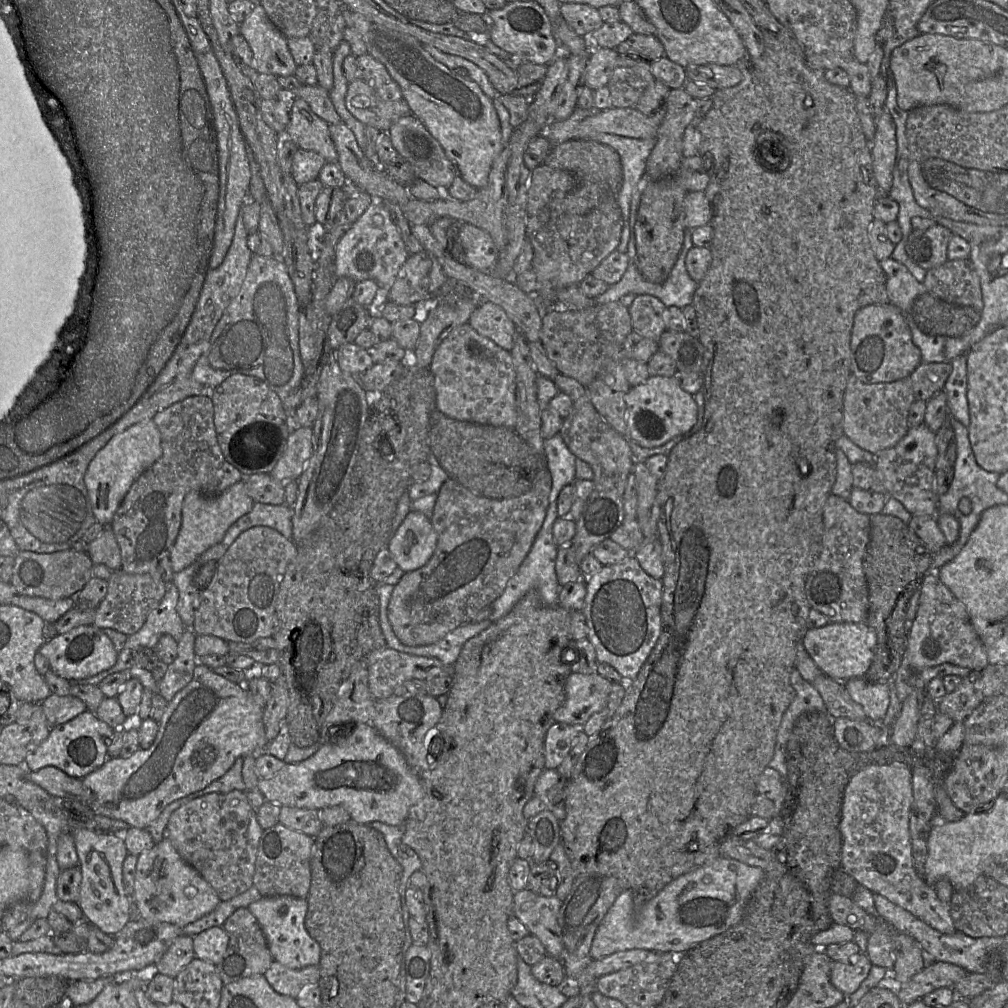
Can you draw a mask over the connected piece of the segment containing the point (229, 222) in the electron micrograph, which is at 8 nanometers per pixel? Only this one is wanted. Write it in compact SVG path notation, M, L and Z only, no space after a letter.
M212 50L196 55L198 66L205 82L217 131L219 154L219 200L214 234L214 244L209 260L209 269L223 262L234 237L235 225L244 203L249 200L251 165L247 143L241 131L238 115L232 101L226 79Z

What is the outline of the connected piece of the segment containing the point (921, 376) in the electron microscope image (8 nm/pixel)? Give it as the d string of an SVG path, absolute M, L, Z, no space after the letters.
M950 362L919 364L909 376L915 398L926 402L942 391L951 371Z

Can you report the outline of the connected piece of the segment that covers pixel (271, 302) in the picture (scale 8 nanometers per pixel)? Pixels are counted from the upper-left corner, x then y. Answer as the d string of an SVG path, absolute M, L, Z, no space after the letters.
M253 254L238 295L217 323L207 348L194 367L194 379L214 389L232 375L249 375L263 381L278 395L288 396L301 385L304 377L299 351L299 316L300 305L285 263L280 257Z

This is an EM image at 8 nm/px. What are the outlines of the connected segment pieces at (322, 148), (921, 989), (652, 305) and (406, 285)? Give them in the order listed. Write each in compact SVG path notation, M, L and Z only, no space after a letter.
M296 97L289 115L289 124L280 136L291 139L300 148L318 152L327 161L336 162L337 150L329 124L314 113L307 101Z
M935 961L924 966L911 979L903 985L898 985L896 994L903 1004L908 1006L921 999L928 993L941 988L952 987L968 972L953 963Z
M636 295L628 307L633 331L658 343L662 333L668 329L666 308L655 296Z
M426 251L410 253L388 289L387 301L415 305L419 301L429 300L447 279L441 264L433 255Z

